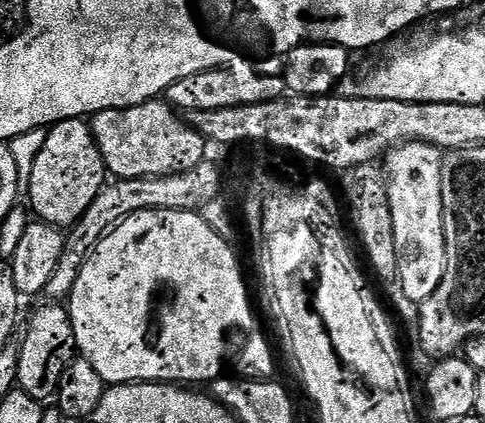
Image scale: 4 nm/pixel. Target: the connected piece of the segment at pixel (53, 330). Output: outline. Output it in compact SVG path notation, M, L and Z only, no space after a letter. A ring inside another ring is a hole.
M61 304L49 305L53 306L41 306L30 316L29 327L25 330L25 339L19 342L17 352L17 386L23 392L27 392L27 396L42 404L48 403L48 398L50 401L56 395L61 377L79 354L68 309Z

